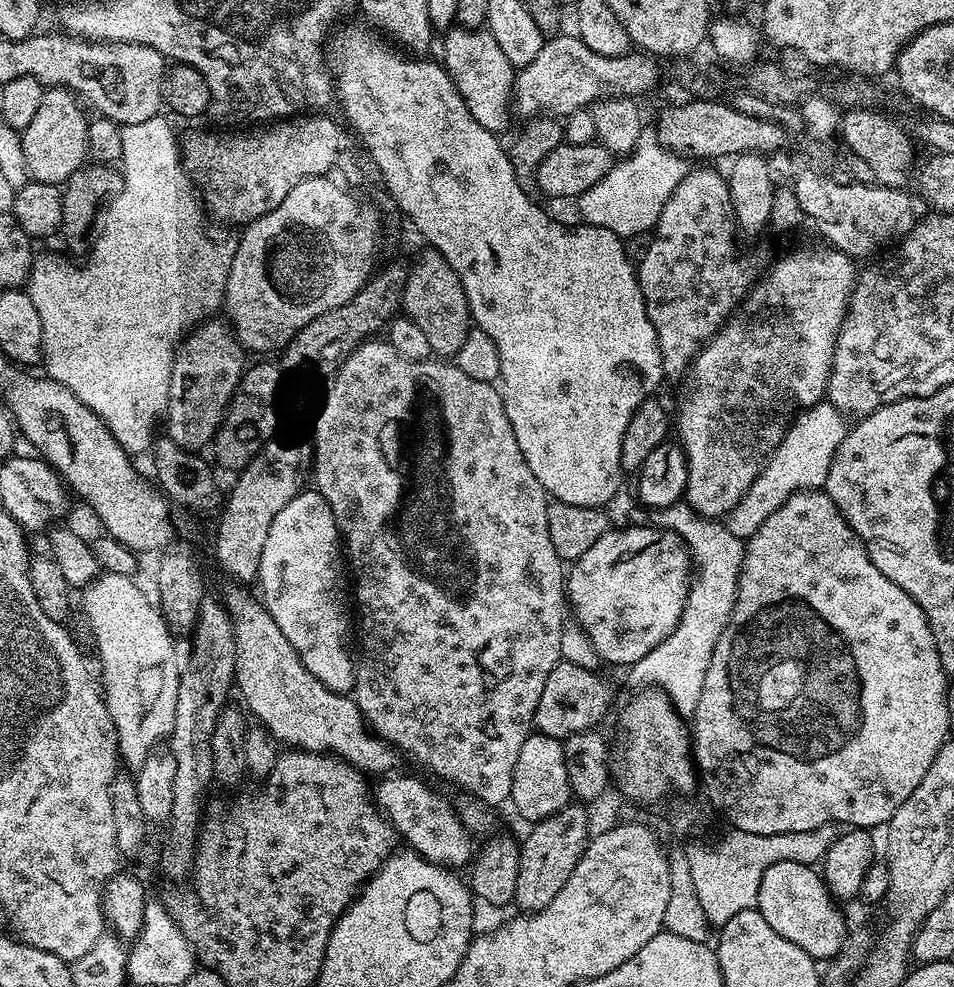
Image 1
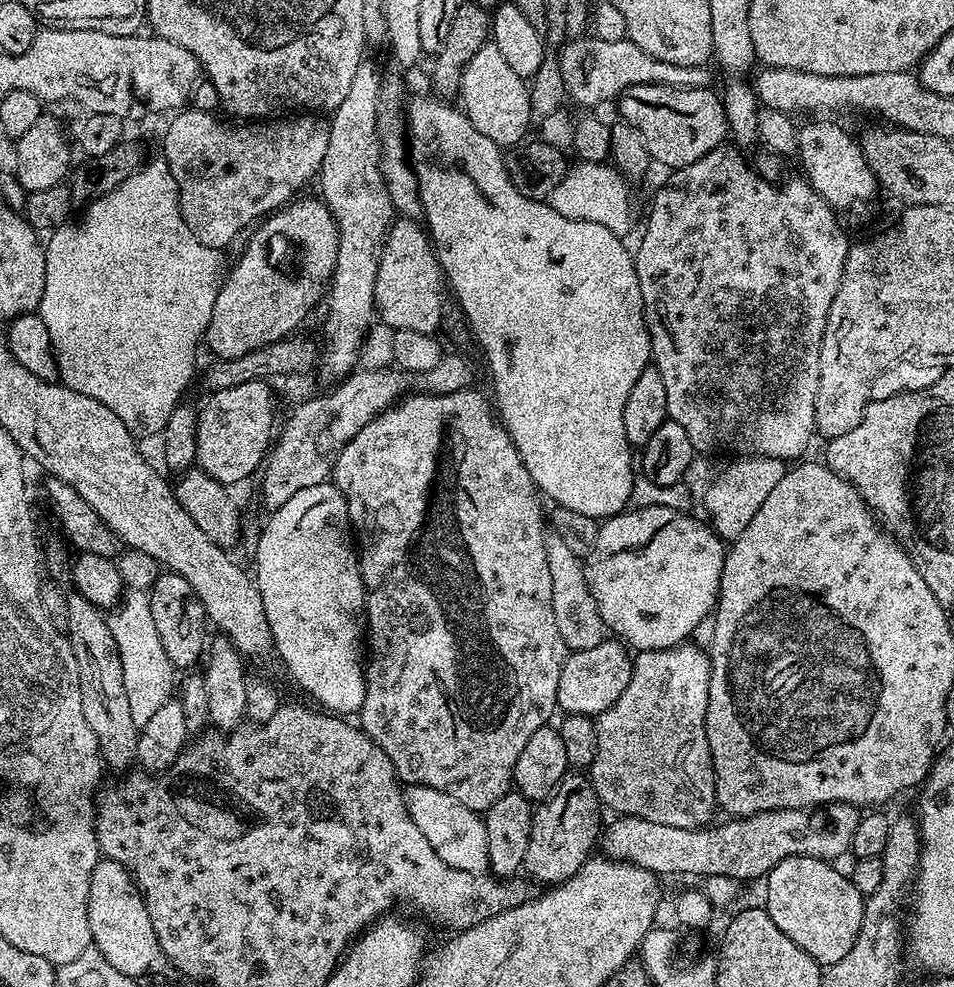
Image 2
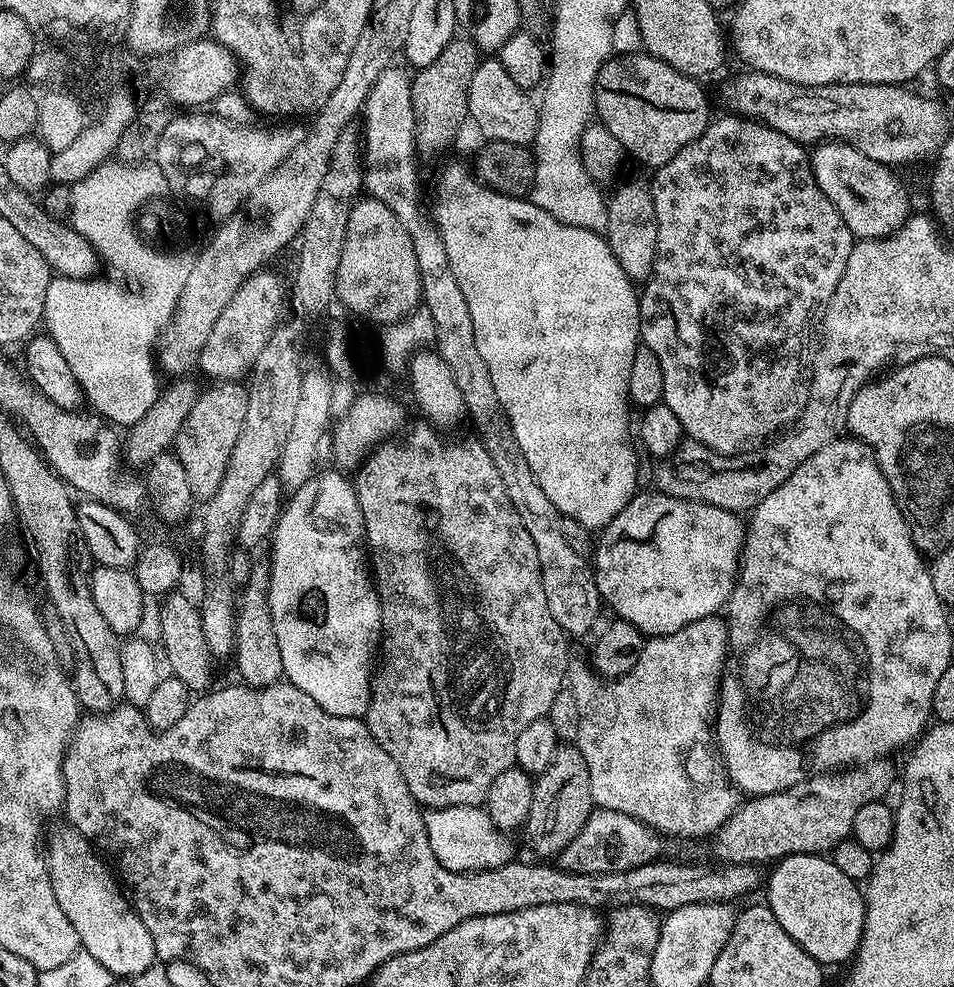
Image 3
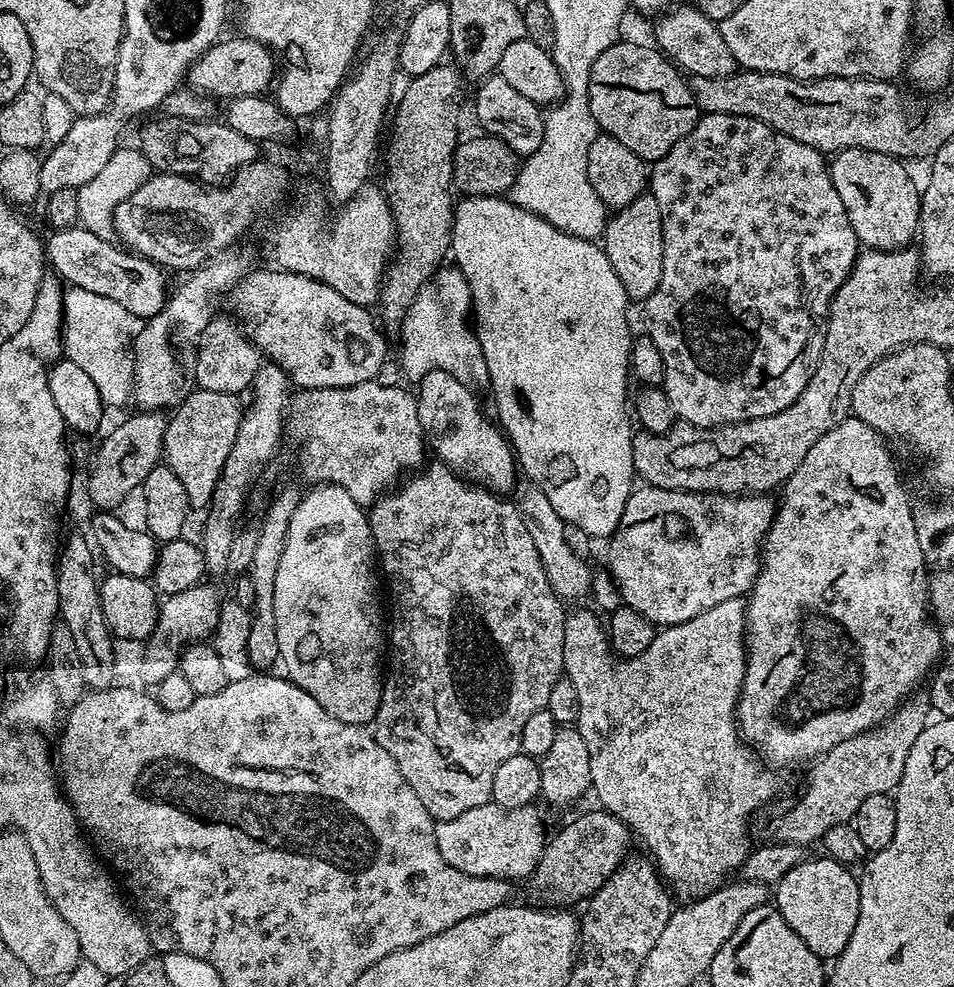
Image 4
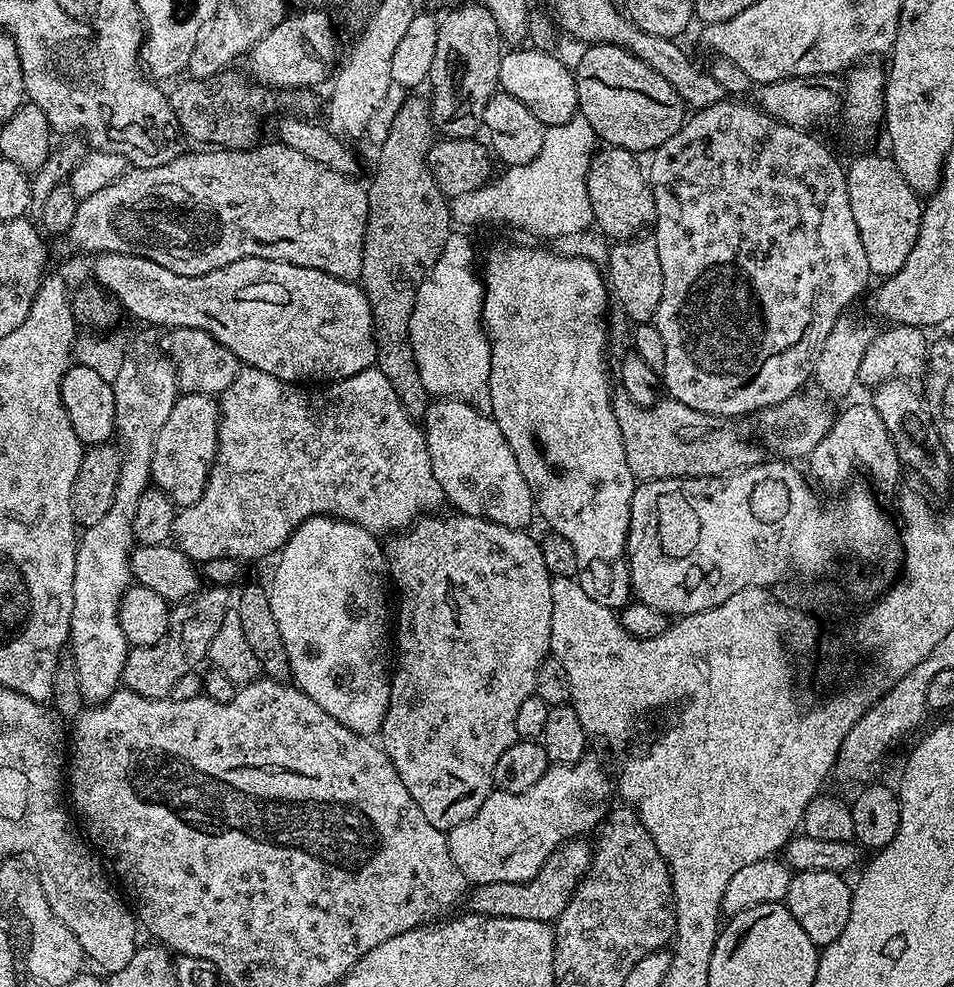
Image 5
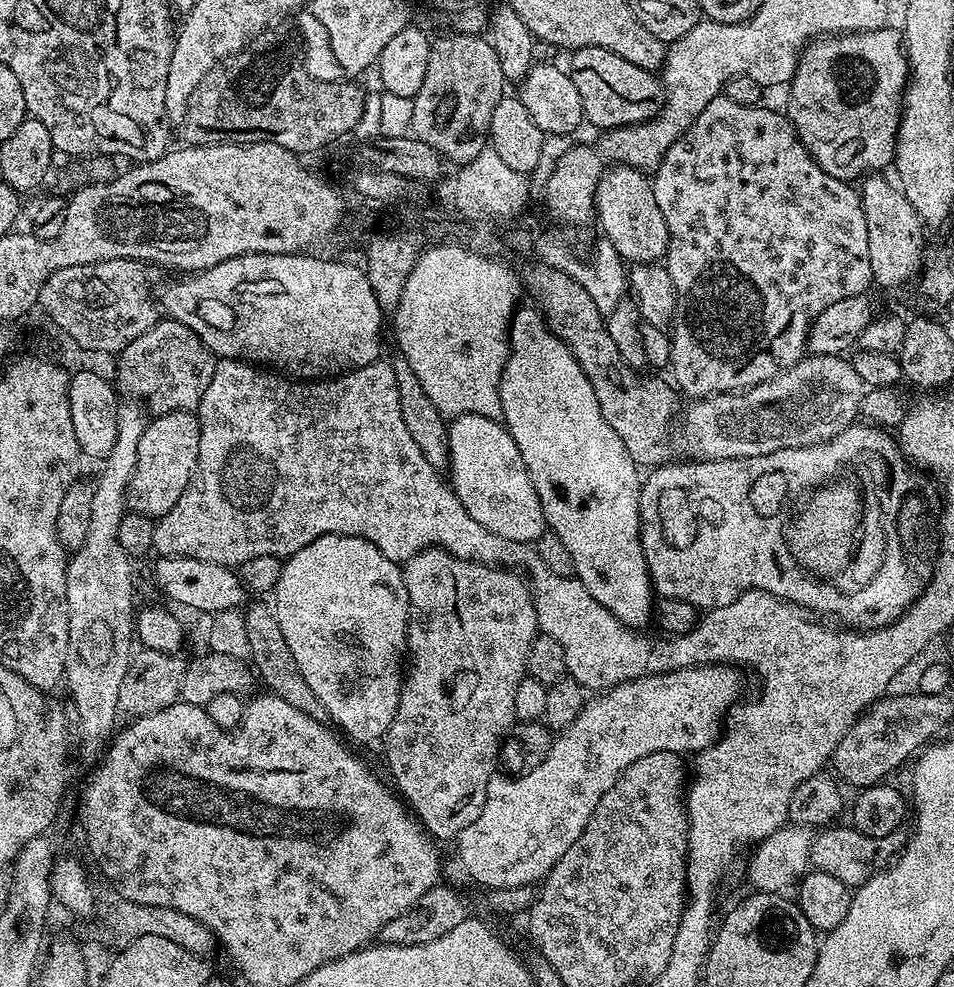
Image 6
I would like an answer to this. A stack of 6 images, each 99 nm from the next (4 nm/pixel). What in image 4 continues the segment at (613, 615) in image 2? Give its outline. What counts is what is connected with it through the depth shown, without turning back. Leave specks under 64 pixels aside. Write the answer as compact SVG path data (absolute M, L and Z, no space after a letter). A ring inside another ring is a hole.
M651 486L633 487L626 510L622 510L622 518L607 541L607 571L620 592L623 607L638 610L652 624L667 626L698 618L710 606L751 592L760 569L764 533L776 519L777 507L777 501L768 494L723 496L720 492L697 494Z

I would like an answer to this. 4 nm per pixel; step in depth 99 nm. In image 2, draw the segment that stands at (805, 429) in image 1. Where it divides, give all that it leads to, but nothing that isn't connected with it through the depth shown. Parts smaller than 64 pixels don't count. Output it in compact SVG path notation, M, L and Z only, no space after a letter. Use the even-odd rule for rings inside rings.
M749 456L733 460L736 461L704 492L704 508L708 511L707 523L712 525L725 542L736 540L738 534L742 534L742 530L750 526L754 514L758 514L762 502L766 502L770 490L778 486L786 471L785 461L765 456Z

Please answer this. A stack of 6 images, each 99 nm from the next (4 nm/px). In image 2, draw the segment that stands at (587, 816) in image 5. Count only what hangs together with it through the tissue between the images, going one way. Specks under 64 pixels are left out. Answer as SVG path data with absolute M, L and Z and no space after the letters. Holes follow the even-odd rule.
M421 784L411 785L407 789L404 801L410 810L410 818L414 818L414 826L422 830L426 842L434 846L434 854L446 862L454 870L466 870L470 874L488 872L488 847L486 846L486 826L481 813L462 806L450 794L442 790L434 790Z

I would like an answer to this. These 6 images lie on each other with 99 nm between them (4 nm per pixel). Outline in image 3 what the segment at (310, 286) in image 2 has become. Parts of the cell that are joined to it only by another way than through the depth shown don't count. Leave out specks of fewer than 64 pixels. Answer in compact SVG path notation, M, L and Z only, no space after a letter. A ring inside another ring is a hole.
M270 270L255 272L226 302L226 310L218 314L218 322L214 322L214 330L210 330L210 338L206 338L206 346L202 346L198 361L199 371L218 382L236 382L249 375L253 362L262 354L262 346L268 344L276 325L281 323L280 311L286 308L286 284L279 280Z

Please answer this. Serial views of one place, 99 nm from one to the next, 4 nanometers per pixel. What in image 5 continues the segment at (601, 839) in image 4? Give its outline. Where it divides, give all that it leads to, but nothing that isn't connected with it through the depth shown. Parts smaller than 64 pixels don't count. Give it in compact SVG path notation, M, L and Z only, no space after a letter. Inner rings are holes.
M577 838L567 842L526 882L490 882L489 884L477 884L467 893L467 911L478 916L501 916L502 918L522 918L533 920L543 924L555 922L566 910L566 906L572 901L572 895L576 893L576 887L583 880L592 865L591 843L587 839Z

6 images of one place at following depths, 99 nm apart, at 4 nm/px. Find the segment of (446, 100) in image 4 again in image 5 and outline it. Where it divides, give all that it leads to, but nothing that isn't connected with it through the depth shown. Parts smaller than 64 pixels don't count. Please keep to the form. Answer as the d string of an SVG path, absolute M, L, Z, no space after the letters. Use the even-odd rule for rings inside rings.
M412 94L409 100L400 104L400 109L392 116L388 124L388 133L380 144L380 161L376 164L376 173L372 181L367 181L368 221L362 246L362 270L358 283L364 289L370 302L372 315L372 333L376 339L375 367L390 378L390 386L394 386L394 394L398 394L398 402L413 418L423 417L427 412L430 397L426 386L422 386L422 374L418 374L418 362L414 362L414 346L410 346L410 314L414 310L414 302L422 282L430 274L430 270L438 262L442 250L446 246L446 238L454 231L452 215L448 209L449 197L434 182L432 167L428 165L428 152L434 143L432 126L432 106L420 94Z

